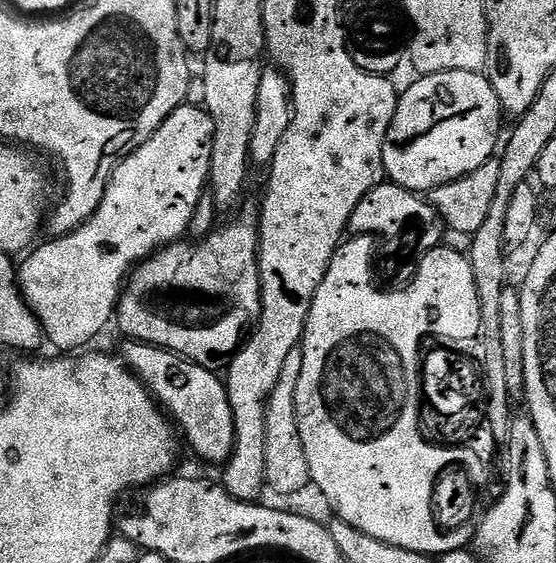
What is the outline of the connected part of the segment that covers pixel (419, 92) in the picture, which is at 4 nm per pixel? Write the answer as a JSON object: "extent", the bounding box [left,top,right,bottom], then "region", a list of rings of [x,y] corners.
{"extent":[383,70,505,192],"region":[[[446,70],[440,74],[425,74],[414,80],[416,82],[399,95],[397,112],[383,145],[383,168],[390,181],[406,190],[430,192],[438,186],[472,174],[477,168],[481,168],[481,164],[496,157],[497,147],[500,145],[499,129],[503,126],[505,115],[501,100],[497,92],[493,92],[493,84],[489,84],[486,73]]]}

